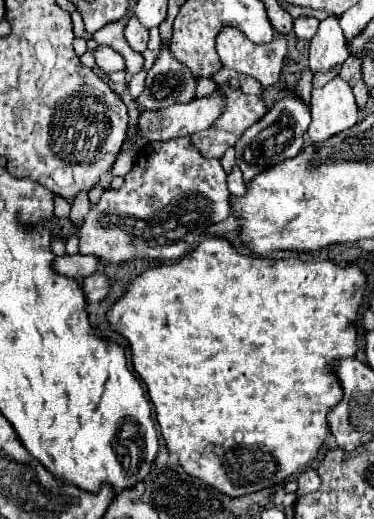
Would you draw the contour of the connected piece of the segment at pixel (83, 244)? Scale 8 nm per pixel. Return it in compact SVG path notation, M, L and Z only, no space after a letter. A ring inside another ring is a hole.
M188 137L170 139L170 141L152 141L146 143L138 151L138 159L132 171L124 177L124 185L120 189L106 189L96 205L90 205L88 215L80 225L74 225L70 217L50 217L42 221L44 229L52 233L52 237L68 239L72 233L78 235L78 253L94 255L102 263L122 263L132 259L180 259L190 253L206 235L206 227L212 223L220 223L230 215L228 203L228 187L226 173L218 159L206 159L198 151L192 149Z

